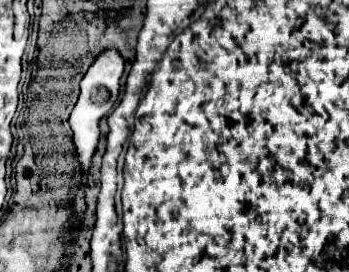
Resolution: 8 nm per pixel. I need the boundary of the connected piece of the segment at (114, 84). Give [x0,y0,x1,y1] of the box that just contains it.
[70,50,124,170]

